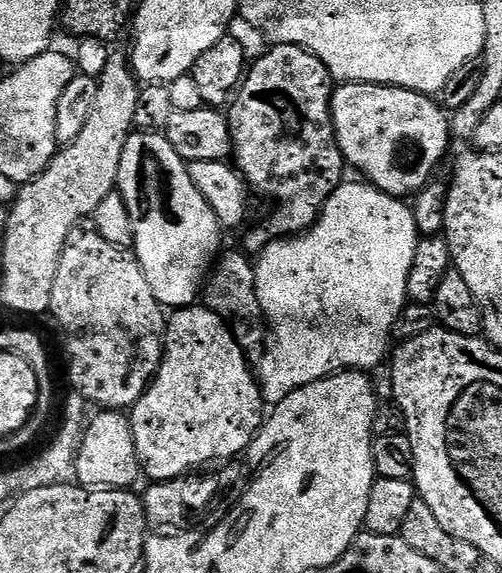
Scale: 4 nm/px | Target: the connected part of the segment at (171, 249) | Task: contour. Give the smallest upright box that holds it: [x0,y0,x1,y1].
[116,129,222,309]

